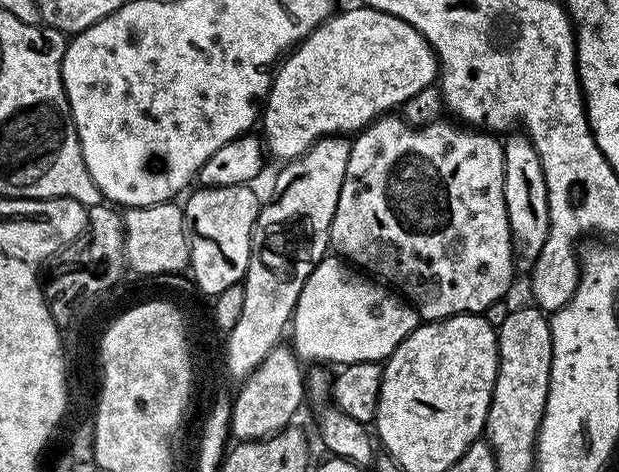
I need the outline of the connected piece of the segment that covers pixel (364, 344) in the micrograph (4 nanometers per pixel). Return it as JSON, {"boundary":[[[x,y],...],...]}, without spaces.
{"boundary":[[[325,257],[312,270],[310,277],[306,277],[306,285],[302,285],[296,310],[292,312],[290,347],[297,359],[309,364],[380,363],[387,360],[388,356],[394,353],[394,349],[398,349],[398,345],[402,345],[402,341],[406,341],[408,334],[415,327],[419,327],[421,322],[415,307],[401,298],[395,290],[369,277],[363,270],[354,269],[353,264],[339,257]]]}

